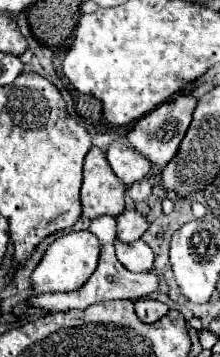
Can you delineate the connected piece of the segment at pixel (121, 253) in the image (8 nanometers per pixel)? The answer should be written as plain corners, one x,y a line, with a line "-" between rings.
116,240
114,250
118,260
132,272
148,272
154,266
154,252
144,240
134,240
134,244
122,244

